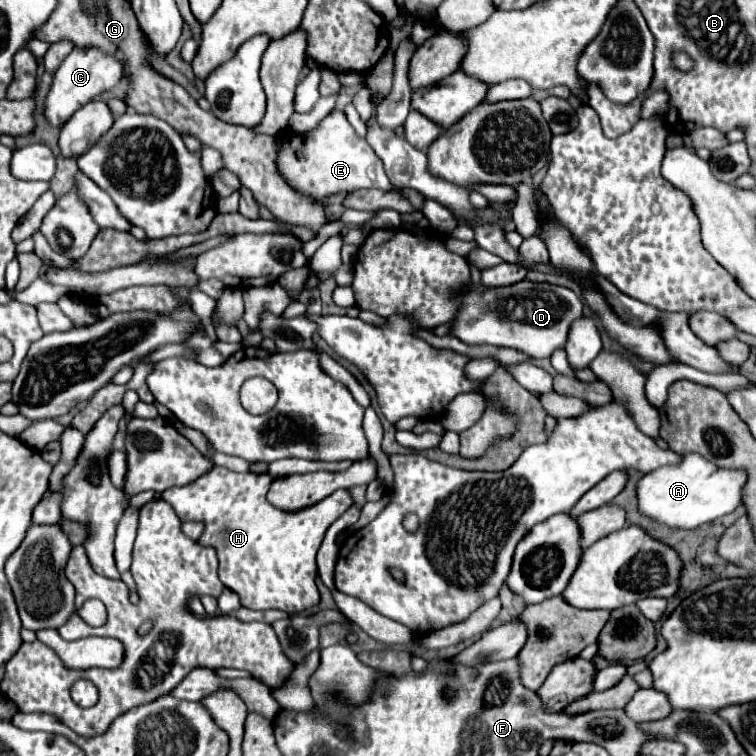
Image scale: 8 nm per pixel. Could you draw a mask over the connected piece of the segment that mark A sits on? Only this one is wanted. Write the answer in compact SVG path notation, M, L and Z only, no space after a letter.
M688 452L674 466L660 466L648 472L636 486L638 508L642 514L674 526L698 528L742 506L742 488L746 484L746 470L718 468L700 454Z

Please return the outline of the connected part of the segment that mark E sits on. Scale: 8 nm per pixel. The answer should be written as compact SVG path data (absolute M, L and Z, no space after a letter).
M332 110L310 132L294 134L292 130L284 130L278 134L278 162L278 172L286 178L288 186L314 200L324 200L334 194L350 194L362 188L394 190L382 170L382 160L374 154L370 144L354 132L340 110Z

